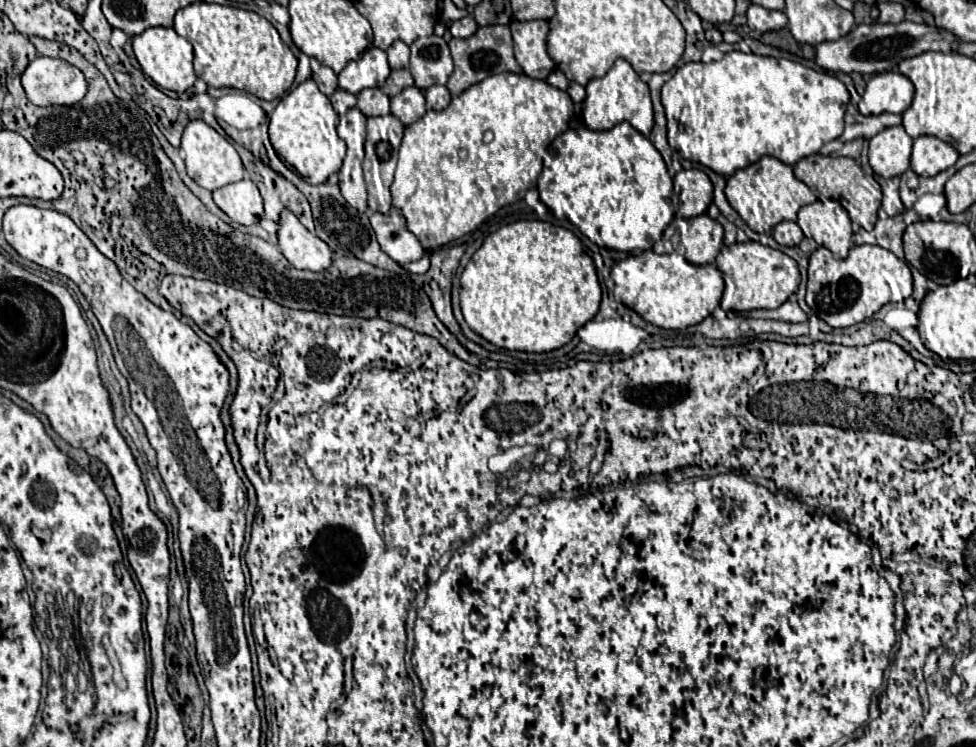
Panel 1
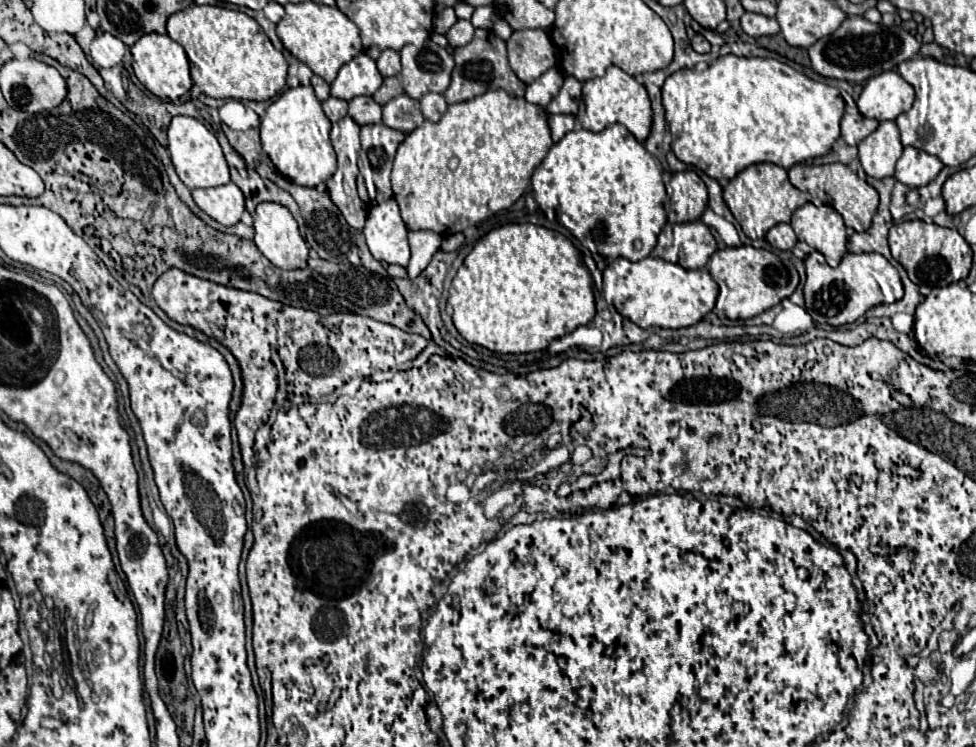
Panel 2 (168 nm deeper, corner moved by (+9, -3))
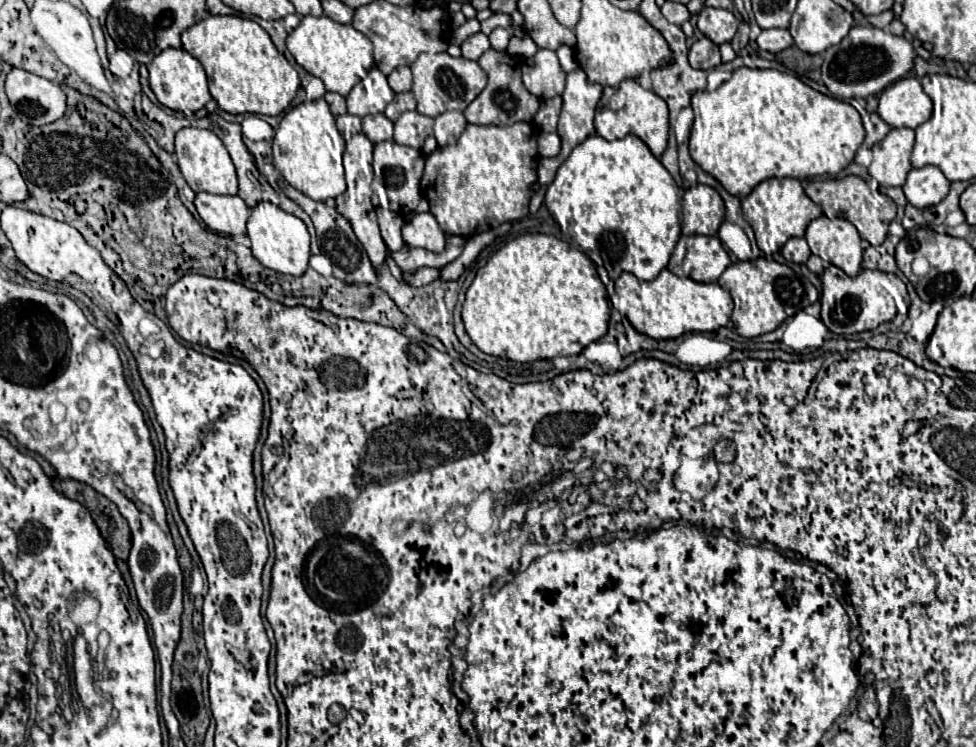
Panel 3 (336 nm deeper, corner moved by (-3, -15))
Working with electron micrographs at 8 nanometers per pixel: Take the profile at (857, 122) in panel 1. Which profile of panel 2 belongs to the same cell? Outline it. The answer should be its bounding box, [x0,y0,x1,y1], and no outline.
[841,108,879,146]

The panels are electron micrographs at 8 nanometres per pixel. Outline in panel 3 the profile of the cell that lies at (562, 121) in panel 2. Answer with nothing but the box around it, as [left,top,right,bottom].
[537,132,561,158]

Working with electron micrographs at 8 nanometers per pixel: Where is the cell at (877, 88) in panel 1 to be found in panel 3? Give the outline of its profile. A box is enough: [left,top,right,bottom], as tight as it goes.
[879,76,931,128]

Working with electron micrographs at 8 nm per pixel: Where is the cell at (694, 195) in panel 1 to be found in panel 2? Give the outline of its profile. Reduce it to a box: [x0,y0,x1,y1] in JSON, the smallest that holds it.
[667,170,707,222]

